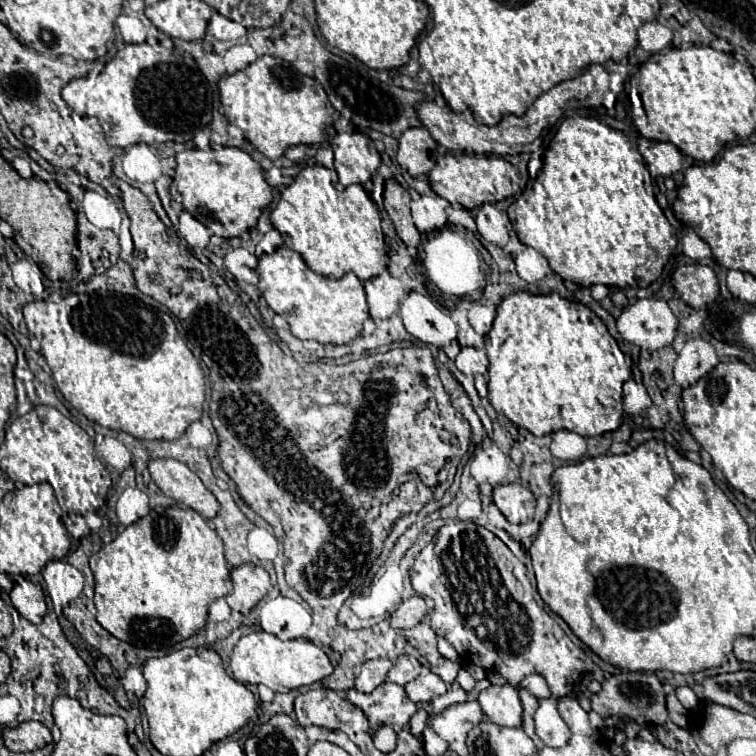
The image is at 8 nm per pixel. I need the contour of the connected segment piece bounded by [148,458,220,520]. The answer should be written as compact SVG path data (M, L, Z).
M158 458L158 460L152 460L148 468L152 474L152 480L166 496L182 502L188 508L194 508L206 520L218 514L220 502L202 484L196 472L192 472L186 464L172 458Z

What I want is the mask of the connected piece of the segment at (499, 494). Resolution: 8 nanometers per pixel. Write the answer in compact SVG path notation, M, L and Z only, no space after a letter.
M502 484L494 488L494 504L510 524L522 524L534 518L536 498L520 484Z

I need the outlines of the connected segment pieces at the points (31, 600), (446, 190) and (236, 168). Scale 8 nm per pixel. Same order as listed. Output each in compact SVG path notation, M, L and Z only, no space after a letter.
M12 576L12 580L14 580L14 588L10 592L12 606L18 610L20 616L30 620L32 624L40 624L42 616L46 614L46 598L42 588L22 576Z
M446 154L436 159L436 166L428 172L428 180L432 190L446 198L450 204L462 204L464 208L472 210L486 202L500 202L508 196L521 193L521 178L518 170L506 162L504 158L494 155L466 155Z
M190 148L176 154L176 162L178 166L170 184L170 196L216 236L234 238L254 228L262 210L272 202L272 188L264 180L260 164L240 148Z

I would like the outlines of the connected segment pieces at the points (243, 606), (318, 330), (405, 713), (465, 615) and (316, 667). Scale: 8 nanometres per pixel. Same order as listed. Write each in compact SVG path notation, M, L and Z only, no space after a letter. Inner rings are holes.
M242 564L232 570L232 584L234 590L226 596L228 606L240 614L248 614L270 590L270 576L262 566Z
M280 246L274 254L264 254L258 260L256 272L264 300L276 314L284 316L296 338L316 340L320 344L348 344L362 332L362 322L368 318L368 304L364 286L352 272L340 280L318 276L288 246Z
M384 682L368 694L350 688L346 698L366 714L372 732L380 726L394 726L394 730L400 732L416 712L416 704L406 696L404 688L394 682Z
M450 520L452 524L452 538L450 538L450 550L452 550L452 562L446 564L438 554L436 554L436 542L434 538L430 544L424 546L424 550L416 556L414 566L410 570L412 586L418 594L430 596L436 606L430 614L430 626L432 630L446 638L456 652L460 654L462 660L472 662L476 666L482 666L484 670L496 670L500 676L506 678L510 686L518 686L520 680L528 674L540 674L550 686L552 698L542 700L540 708L534 714L536 720L536 734L540 740L550 746L550 748L562 748L570 740L570 730L564 724L562 716L556 710L558 696L568 694L584 674L592 672L594 662L588 658L588 654L572 644L572 640L564 634L564 630L550 618L548 612L544 612L536 600L534 600L534 588L526 576L526 566L510 552L510 548L494 536L490 530L476 526L472 522L462 522L462 520Z
M252 632L242 636L234 646L230 658L232 674L242 684L264 684L274 692L290 692L300 686L310 686L334 672L328 656L322 648L316 648L312 642L304 638L296 640L278 640L268 632Z

